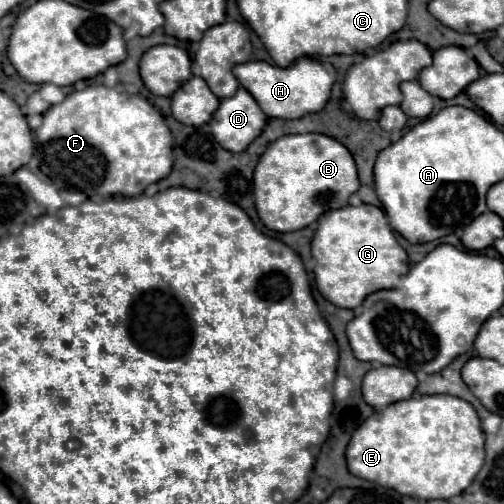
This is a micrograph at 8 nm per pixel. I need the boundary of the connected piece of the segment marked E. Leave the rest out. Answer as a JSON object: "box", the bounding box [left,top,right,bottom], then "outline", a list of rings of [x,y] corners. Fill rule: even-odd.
{"box":[346,396,484,500],"outline":[[[414,396],[386,406],[356,428],[346,450],[346,462],[350,474],[394,488],[404,496],[446,500],[462,494],[480,472],[484,464],[484,432],[480,428],[478,414],[466,400],[456,396]]]}

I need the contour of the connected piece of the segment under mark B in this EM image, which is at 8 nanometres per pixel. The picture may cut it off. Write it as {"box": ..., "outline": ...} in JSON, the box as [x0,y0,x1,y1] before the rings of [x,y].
{"box":[254,134,360,232],"outline":[[[290,134],[274,140],[264,150],[254,170],[256,210],[264,226],[274,232],[294,232],[294,230],[306,228],[308,224],[316,222],[322,212],[346,206],[350,194],[354,194],[358,188],[360,188],[360,182],[358,182],[352,154],[338,140],[324,134]]]}

